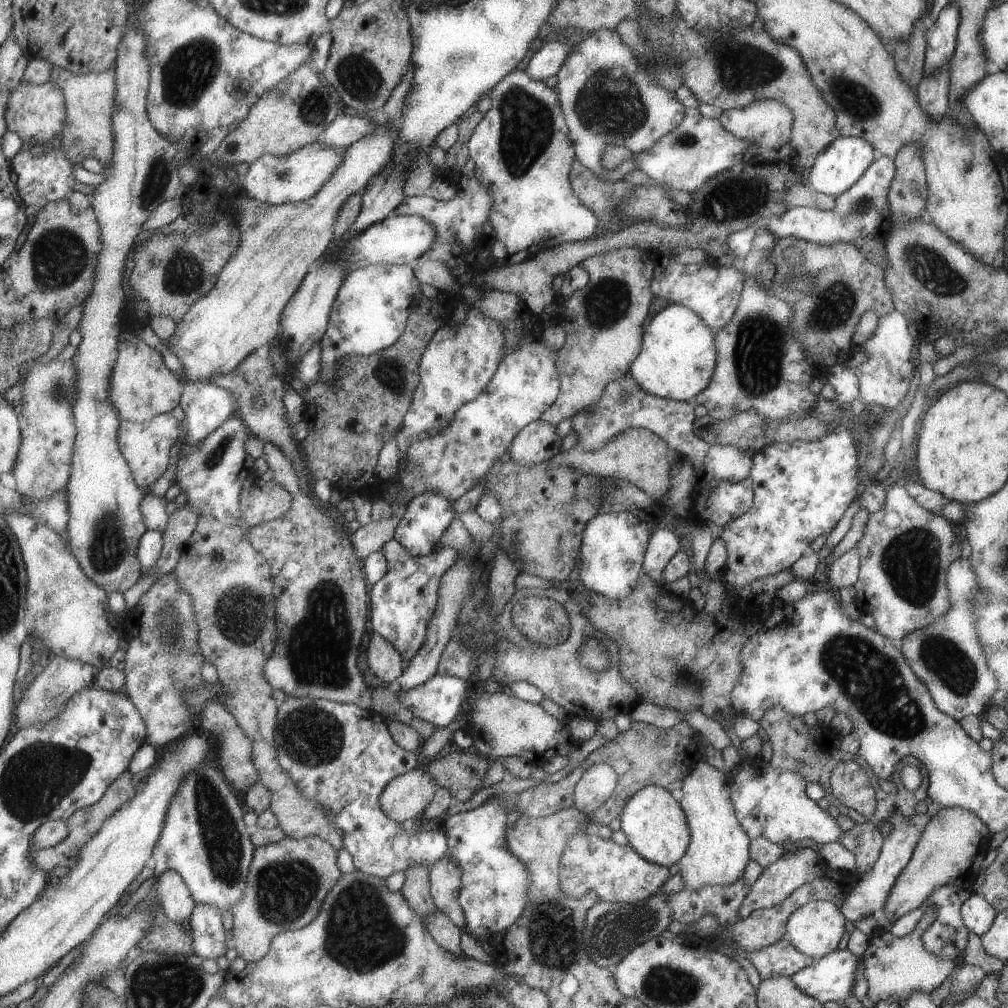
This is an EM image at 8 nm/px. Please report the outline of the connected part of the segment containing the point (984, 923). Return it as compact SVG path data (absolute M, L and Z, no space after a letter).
M978 892L973 893L960 904L960 915L966 929L977 936L990 930L997 913L994 907Z

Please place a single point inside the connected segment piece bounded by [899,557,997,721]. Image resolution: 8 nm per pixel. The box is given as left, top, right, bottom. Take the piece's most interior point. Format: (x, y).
(947, 657)

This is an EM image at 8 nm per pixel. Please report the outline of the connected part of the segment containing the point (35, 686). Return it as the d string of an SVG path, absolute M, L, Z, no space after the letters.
M59 655L51 656L49 664L24 690L23 696L16 707L15 721L18 730L46 725L56 715L62 713L71 700L79 691L89 687L95 680L95 667L80 660L73 660Z

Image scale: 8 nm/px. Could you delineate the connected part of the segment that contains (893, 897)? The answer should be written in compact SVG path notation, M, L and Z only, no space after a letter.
M958 806L939 809L921 828L921 836L914 852L895 879L880 913L895 920L918 907L935 887L955 882L958 876L966 874L977 854L988 851L987 839L990 835L988 828L982 825L974 812Z

